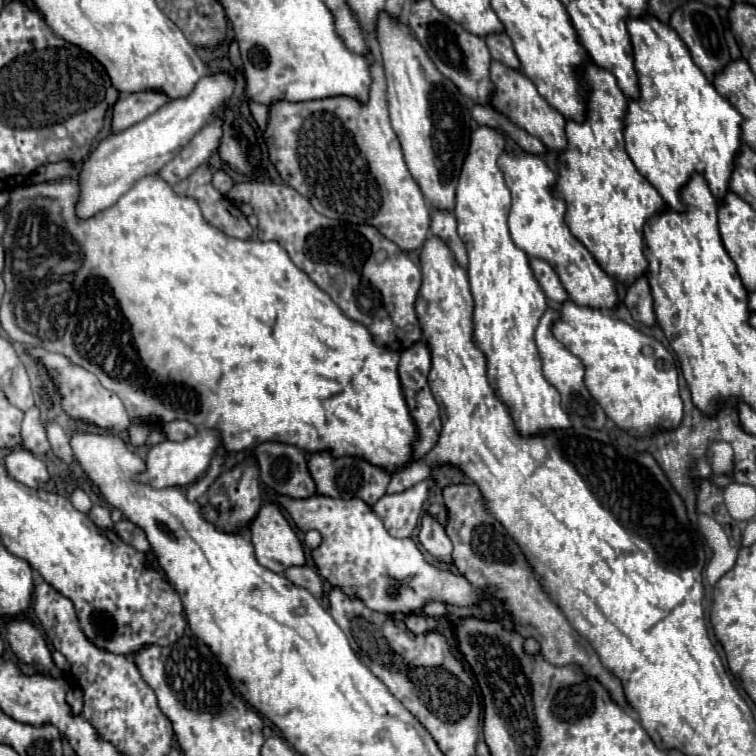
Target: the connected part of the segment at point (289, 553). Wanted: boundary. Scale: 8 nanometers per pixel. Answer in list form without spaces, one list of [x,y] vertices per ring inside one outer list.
[[[265,504],[249,526],[255,556],[271,572],[285,572],[291,566],[305,566],[303,546],[275,504]]]

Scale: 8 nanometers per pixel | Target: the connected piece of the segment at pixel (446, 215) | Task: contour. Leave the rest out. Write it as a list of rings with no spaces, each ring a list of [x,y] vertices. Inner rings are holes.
[[[433,212],[431,216],[431,234],[449,244],[451,252],[455,254],[455,260],[461,268],[467,268],[467,252],[465,244],[457,236],[457,220],[451,212]]]

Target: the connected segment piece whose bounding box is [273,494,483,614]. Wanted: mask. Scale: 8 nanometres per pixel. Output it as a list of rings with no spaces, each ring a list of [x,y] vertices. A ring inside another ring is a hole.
[[[273,496],[303,532],[321,532],[322,542],[312,550],[319,574],[349,598],[361,600],[367,608],[383,614],[417,612],[427,600],[439,600],[453,606],[473,606],[481,600],[481,592],[463,576],[445,572],[425,562],[421,550],[411,538],[393,538],[385,530],[379,516],[361,500],[337,500],[329,496],[309,496],[293,500],[289,496]]]

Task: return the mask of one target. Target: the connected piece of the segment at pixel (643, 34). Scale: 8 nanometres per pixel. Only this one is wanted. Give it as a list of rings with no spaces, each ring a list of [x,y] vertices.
[[[649,12],[627,20],[627,30],[631,36],[635,70],[639,76],[639,98],[629,98],[625,114],[625,150],[633,160],[635,168],[661,192],[663,200],[673,210],[685,210],[679,200],[679,188],[689,180],[693,172],[699,172],[709,182],[709,188],[721,198],[727,192],[727,182],[733,170],[733,160],[741,144],[741,120],[743,116],[725,100],[715,86],[705,78],[705,74],[691,60],[685,42],[673,32],[673,28]]]

